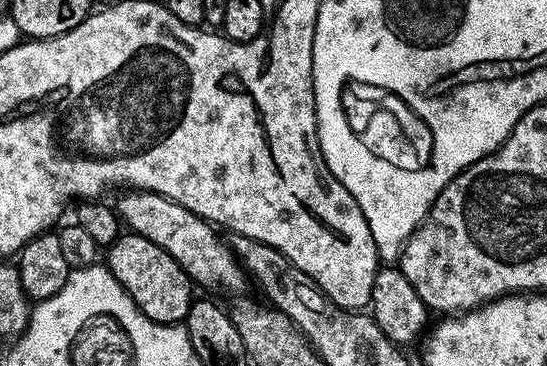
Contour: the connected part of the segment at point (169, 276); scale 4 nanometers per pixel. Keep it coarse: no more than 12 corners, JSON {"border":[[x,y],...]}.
{"border":[[123,233],[109,271],[147,318],[184,324],[189,274],[159,245]]}

